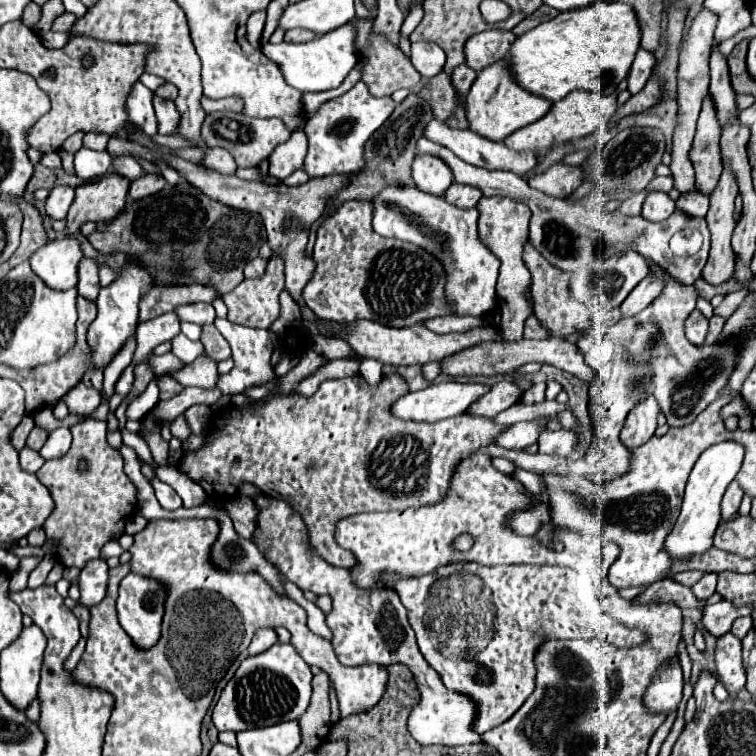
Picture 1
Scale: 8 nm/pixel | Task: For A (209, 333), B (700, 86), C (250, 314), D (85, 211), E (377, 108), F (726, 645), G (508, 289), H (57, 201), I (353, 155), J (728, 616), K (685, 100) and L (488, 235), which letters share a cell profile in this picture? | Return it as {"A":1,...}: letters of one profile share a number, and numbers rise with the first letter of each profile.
{"A":1,"B":2,"C":3,"D":4,"E":5,"F":6,"G":7,"H":8,"I":5,"J":9,"K":2,"L":7}

